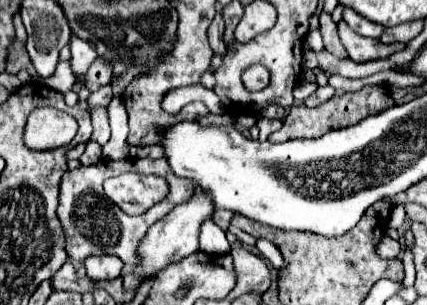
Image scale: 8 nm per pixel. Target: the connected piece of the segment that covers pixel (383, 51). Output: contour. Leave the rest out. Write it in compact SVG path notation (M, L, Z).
M343 21L339 23L339 37L341 37L341 43L345 45L349 57L355 63L365 63L365 61L375 61L375 59L387 59L389 55L405 49L405 43L383 45L383 43L379 43L379 39L361 37L351 27L347 27L347 23L343 23Z

